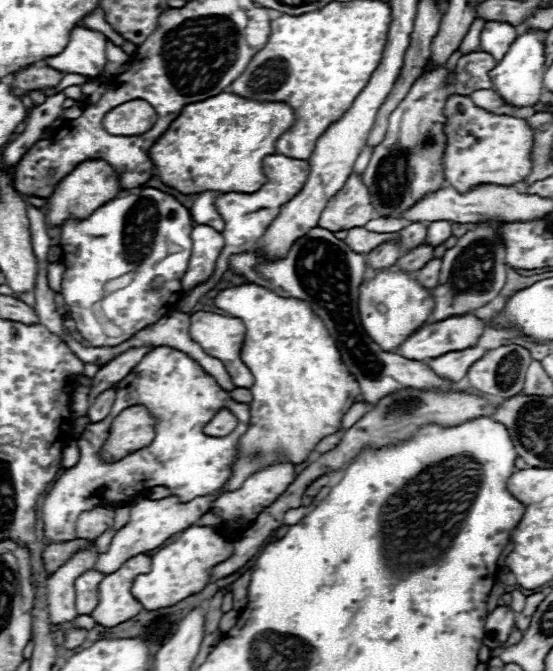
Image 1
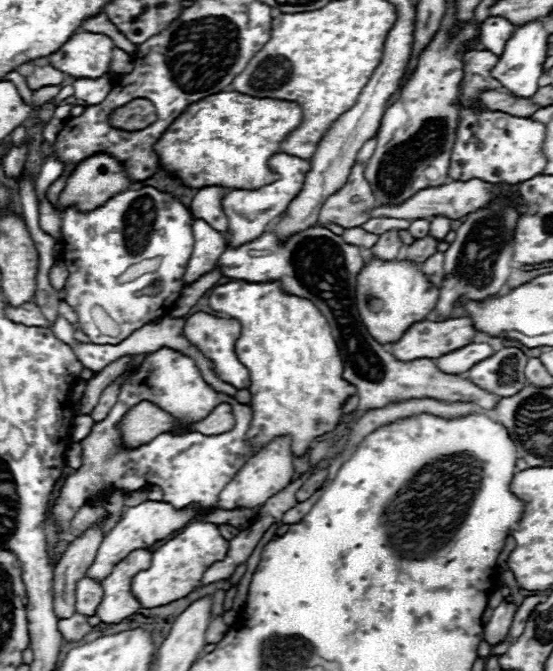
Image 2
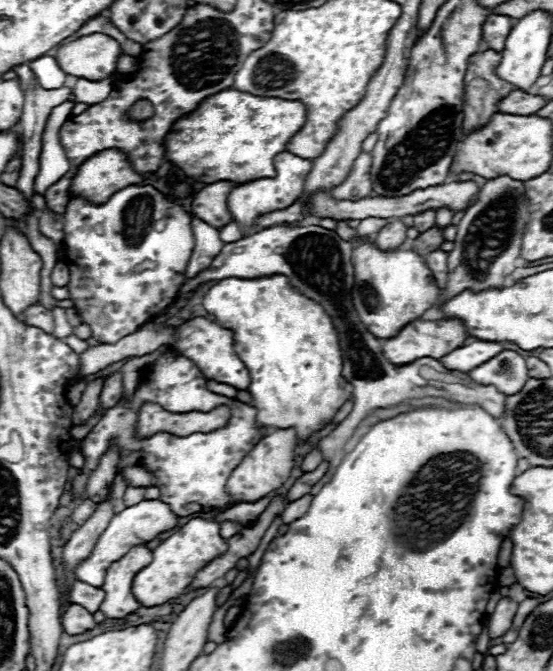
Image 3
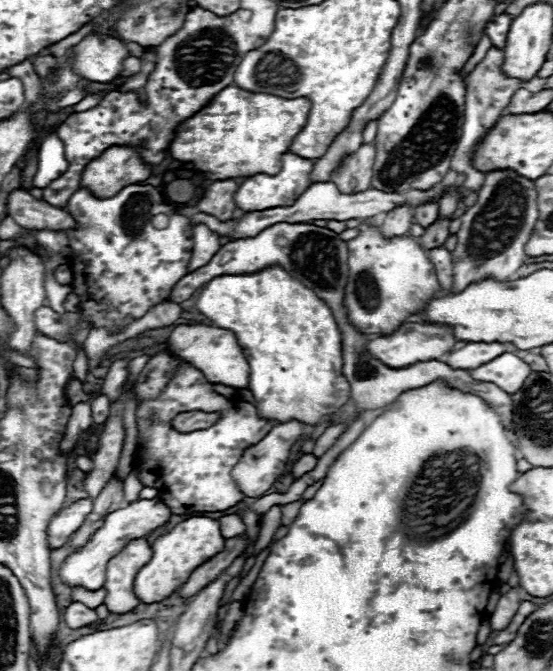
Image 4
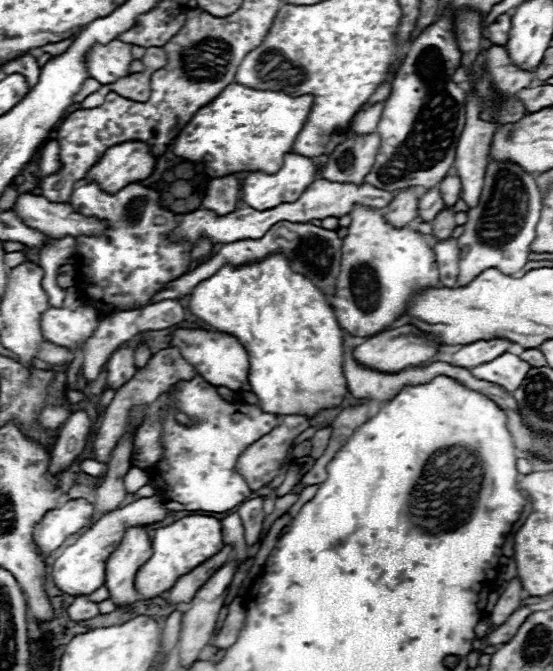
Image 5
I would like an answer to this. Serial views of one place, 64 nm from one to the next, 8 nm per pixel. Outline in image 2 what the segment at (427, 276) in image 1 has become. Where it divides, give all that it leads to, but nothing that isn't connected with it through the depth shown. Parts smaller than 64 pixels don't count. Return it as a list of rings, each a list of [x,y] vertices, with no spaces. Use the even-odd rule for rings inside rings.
[[[436,252],[432,254],[422,266],[420,270],[428,276],[428,280],[436,286],[440,286],[444,282],[444,254],[442,252]]]

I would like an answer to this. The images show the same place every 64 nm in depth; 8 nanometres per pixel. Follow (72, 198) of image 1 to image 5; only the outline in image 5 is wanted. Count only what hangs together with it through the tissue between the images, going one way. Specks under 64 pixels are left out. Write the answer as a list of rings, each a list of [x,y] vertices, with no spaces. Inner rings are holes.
[[[124,142],[108,148],[88,170],[86,178],[96,180],[104,192],[118,192],[132,182],[146,180],[152,174],[154,164],[156,158],[150,156],[146,142]]]

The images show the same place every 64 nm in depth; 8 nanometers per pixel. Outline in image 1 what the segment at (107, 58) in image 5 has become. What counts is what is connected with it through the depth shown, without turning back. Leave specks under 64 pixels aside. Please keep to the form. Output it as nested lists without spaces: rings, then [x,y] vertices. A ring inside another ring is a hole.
[[[76,26],[70,32],[66,48],[44,60],[48,66],[62,70],[66,74],[98,76],[106,66],[106,38],[100,32],[94,32],[84,26]]]

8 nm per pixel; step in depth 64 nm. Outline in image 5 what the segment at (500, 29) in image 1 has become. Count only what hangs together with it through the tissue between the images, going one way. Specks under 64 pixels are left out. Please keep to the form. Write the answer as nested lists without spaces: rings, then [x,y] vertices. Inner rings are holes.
[[[502,14],[496,18],[496,22],[492,22],[488,26],[488,34],[490,34],[490,40],[494,44],[506,44],[508,42],[508,32],[510,32],[510,14]]]

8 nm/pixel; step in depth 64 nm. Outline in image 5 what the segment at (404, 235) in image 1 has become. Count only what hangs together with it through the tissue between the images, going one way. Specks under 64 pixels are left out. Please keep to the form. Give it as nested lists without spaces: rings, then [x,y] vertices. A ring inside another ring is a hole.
[[[430,188],[418,200],[418,216],[422,218],[422,222],[432,222],[442,208],[444,208],[444,202],[442,202],[442,196],[440,196],[438,188]]]

